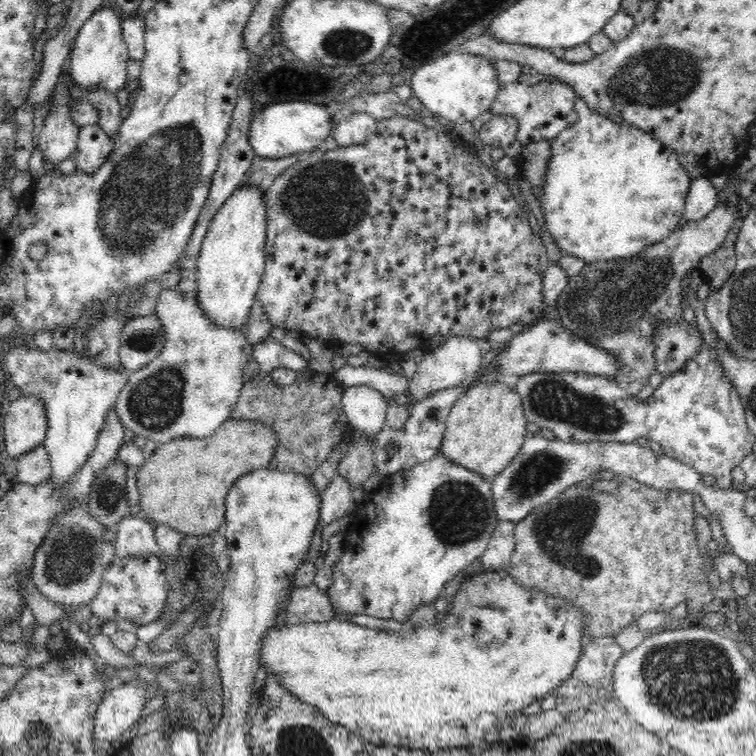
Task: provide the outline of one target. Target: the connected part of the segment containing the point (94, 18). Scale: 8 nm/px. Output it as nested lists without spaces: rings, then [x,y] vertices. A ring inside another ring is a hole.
[[[106,5],[97,8],[91,15],[90,20],[86,20],[84,26],[80,28],[69,52],[72,82],[79,96],[83,96],[94,87],[118,94],[117,90],[125,85],[130,60],[124,37],[122,37],[121,23],[125,18],[116,8],[106,7]]]

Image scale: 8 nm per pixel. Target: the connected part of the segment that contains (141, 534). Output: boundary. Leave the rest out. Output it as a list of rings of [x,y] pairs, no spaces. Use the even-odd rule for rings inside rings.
[[[129,515],[117,524],[115,554],[120,558],[136,558],[142,554],[161,553],[153,523],[144,517]]]

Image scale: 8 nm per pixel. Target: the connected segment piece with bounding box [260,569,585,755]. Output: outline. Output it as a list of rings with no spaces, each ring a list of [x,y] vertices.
[[[484,570],[474,576],[468,576],[455,594],[449,609],[441,613],[438,622],[433,625],[418,628],[410,628],[405,625],[401,631],[386,629],[372,629],[360,626],[348,621],[340,621],[334,618],[329,621],[315,623],[286,624],[272,627],[266,632],[260,651],[260,662],[267,674],[275,674],[277,681],[292,694],[292,697],[300,698],[302,703],[316,707],[324,719],[332,723],[340,724],[349,732],[356,733],[364,740],[384,746],[397,746],[404,749],[420,749],[431,755],[437,750],[447,748],[470,748],[478,746],[478,742],[484,738],[484,734],[492,732],[492,728],[498,722],[504,722],[510,712],[522,712],[530,704],[543,701],[546,696],[554,695],[556,689],[566,680],[576,666],[580,658],[583,640],[583,614],[574,608],[569,602],[557,596],[550,596],[535,588],[520,586],[513,576],[504,570]]]

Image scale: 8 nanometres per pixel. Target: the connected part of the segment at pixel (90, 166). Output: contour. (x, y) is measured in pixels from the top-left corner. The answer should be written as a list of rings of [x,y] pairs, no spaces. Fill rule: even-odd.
[[[98,122],[80,127],[75,155],[76,168],[91,175],[108,158],[112,147],[110,135],[98,125]]]

